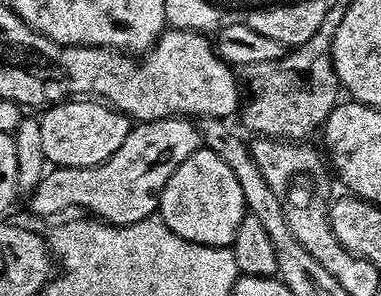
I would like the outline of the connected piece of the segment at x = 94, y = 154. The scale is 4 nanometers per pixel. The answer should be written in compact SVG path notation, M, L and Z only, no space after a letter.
M69 100L52 104L39 115L42 134L42 152L53 167L62 166L97 166L106 161L126 140L130 129L127 114L100 100Z

